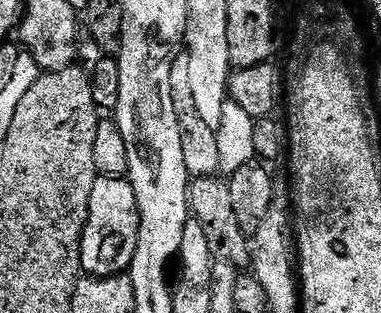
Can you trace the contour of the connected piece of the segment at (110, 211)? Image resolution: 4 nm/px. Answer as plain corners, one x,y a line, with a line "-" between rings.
99,176
93,182
93,194
89,194
89,218
81,238
81,269
87,276
121,276
130,269
137,254
139,241
139,207
137,194
130,179

